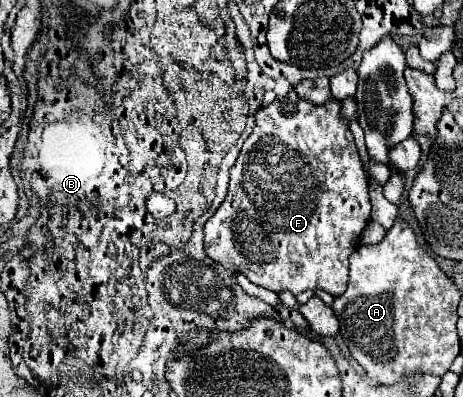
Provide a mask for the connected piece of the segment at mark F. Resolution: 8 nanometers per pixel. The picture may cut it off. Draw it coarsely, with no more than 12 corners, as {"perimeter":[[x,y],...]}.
{"perimeter":[[336,101],[256,111],[204,251],[348,285],[368,179]]}

